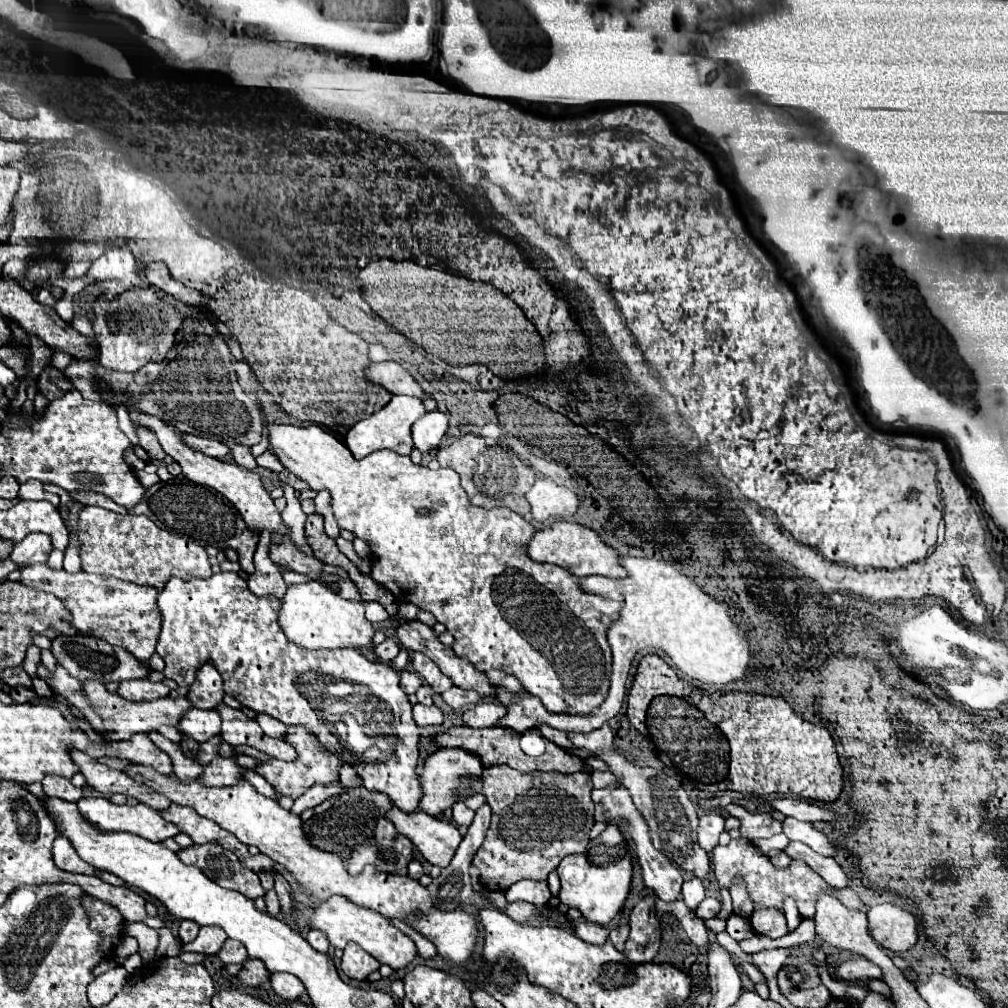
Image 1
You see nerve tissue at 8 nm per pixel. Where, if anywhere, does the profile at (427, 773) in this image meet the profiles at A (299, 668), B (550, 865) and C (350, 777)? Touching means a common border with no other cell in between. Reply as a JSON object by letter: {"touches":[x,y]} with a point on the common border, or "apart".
{"A":{"touches":[420,786]},"B":{"touches":[482,779]},"C":"apart"}

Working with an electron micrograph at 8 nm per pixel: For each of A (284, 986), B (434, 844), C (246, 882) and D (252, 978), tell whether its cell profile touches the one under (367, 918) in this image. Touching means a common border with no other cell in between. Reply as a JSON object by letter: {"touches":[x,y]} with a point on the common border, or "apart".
{"A":"apart","B":"apart","C":"apart","D":"apart"}

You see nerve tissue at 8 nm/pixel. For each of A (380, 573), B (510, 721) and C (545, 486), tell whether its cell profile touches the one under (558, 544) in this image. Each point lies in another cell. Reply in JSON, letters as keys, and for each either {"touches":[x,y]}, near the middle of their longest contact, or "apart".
{"A":{"touches":[546,562]},"B":{"touches":[606,575]},"C":{"touches":[559,519]}}

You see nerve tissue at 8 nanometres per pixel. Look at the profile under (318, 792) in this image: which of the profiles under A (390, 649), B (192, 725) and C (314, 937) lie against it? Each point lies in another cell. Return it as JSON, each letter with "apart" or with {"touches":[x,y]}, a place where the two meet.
{"A":"apart","B":"apart","C":"apart"}

